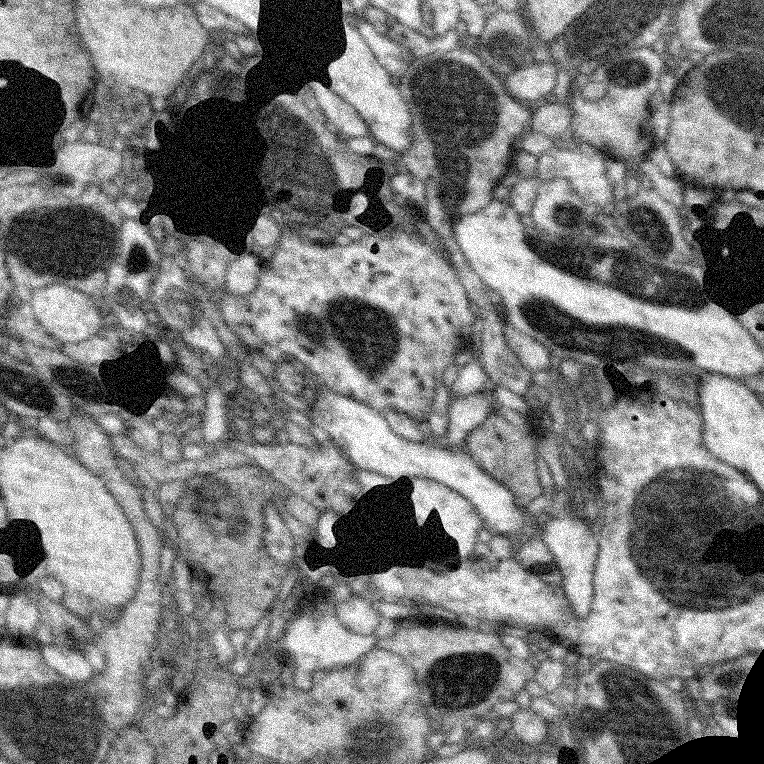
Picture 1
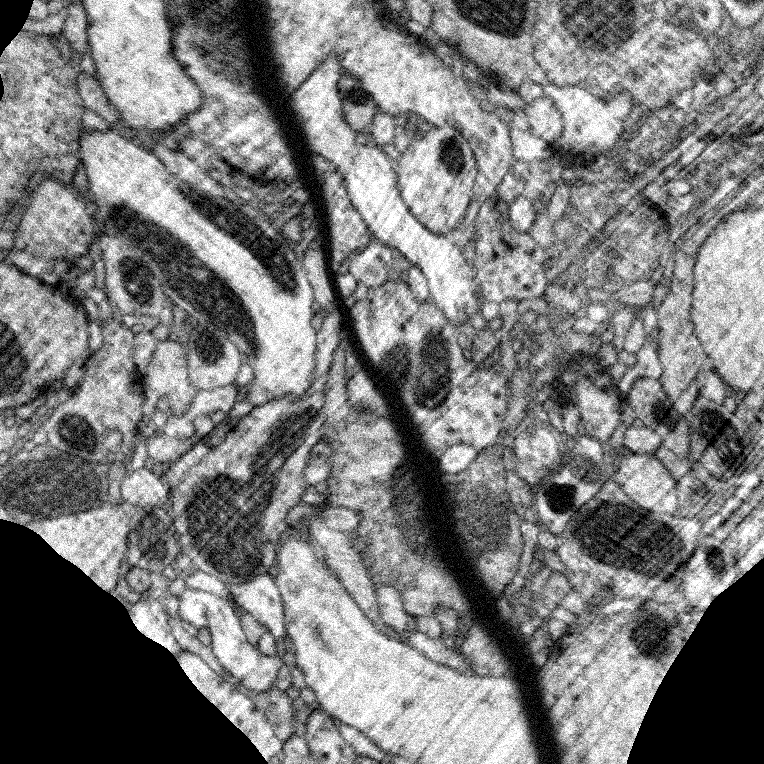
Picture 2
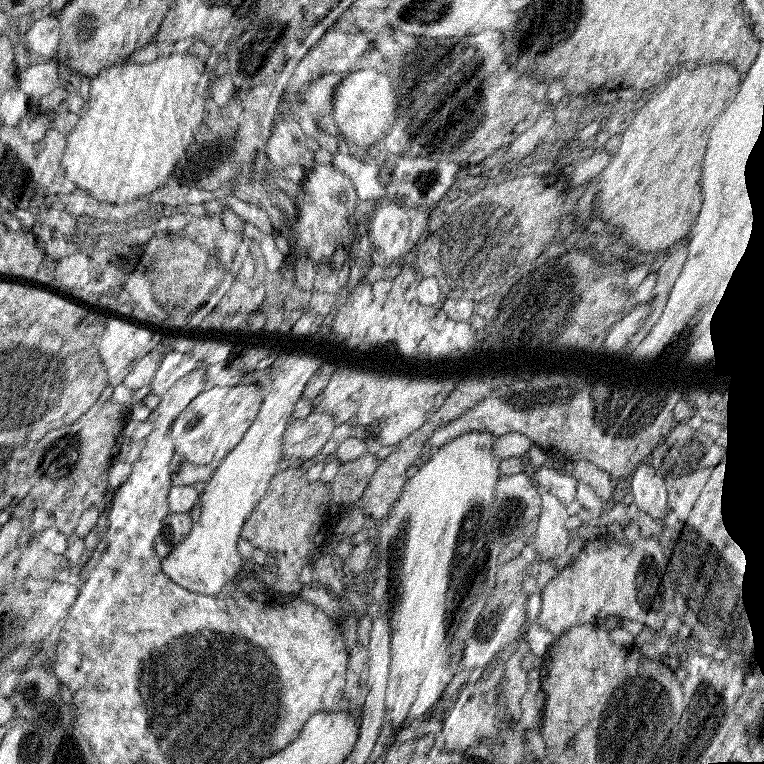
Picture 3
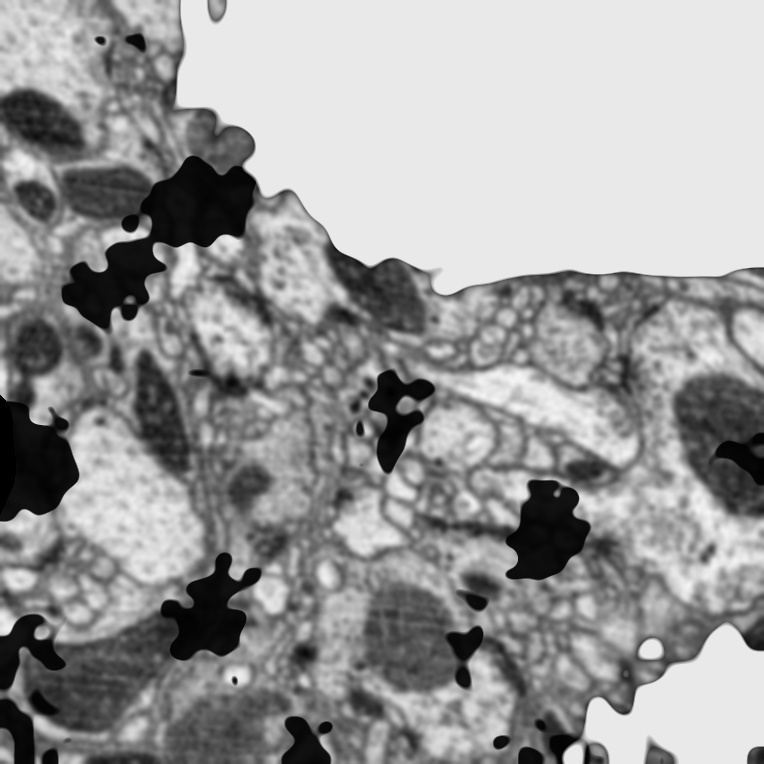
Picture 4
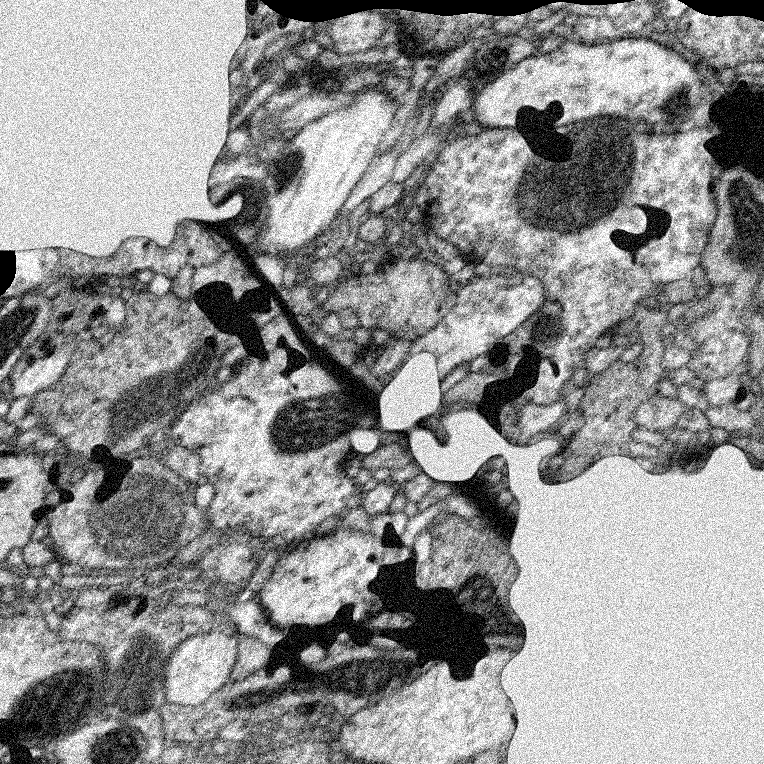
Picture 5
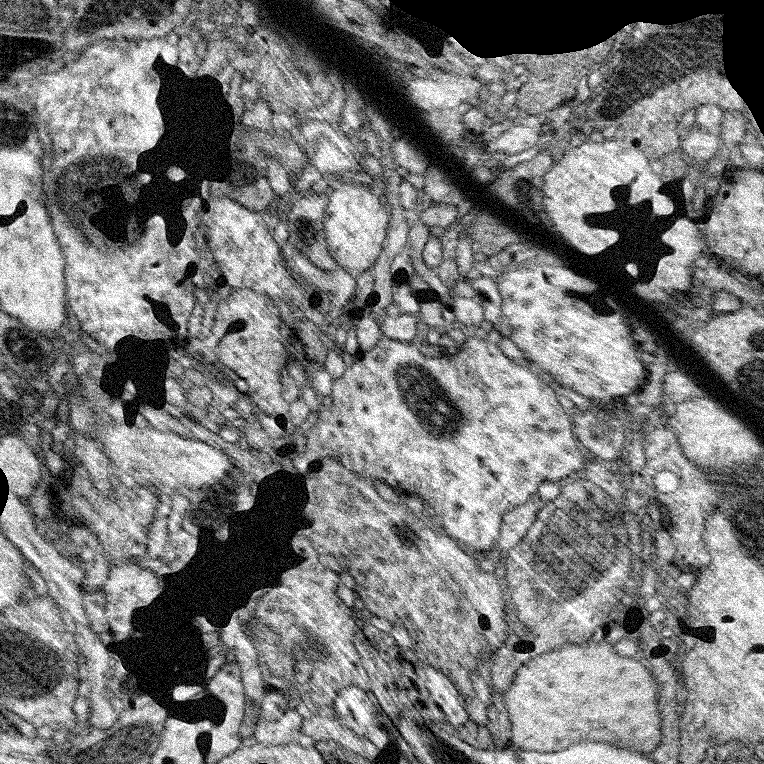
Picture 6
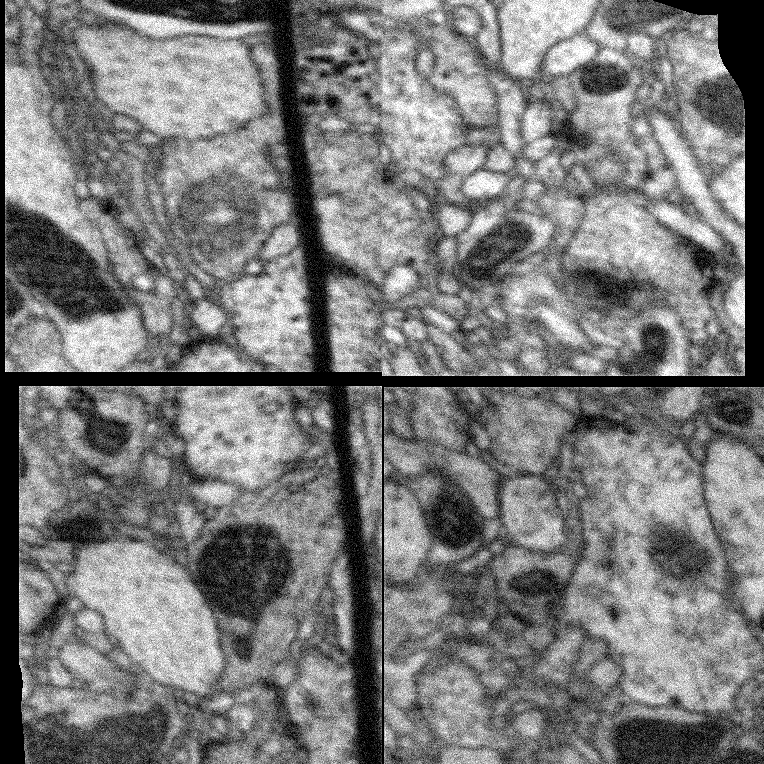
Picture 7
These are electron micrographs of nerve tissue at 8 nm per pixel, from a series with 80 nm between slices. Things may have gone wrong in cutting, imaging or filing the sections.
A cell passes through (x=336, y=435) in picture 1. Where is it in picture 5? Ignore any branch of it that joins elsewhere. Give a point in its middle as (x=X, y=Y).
(x=484, y=312)

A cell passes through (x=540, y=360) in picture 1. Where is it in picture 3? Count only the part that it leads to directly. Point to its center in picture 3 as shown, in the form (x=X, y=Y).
(x=548, y=328)

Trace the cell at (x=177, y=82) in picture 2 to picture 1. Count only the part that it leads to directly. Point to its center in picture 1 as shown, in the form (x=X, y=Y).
(x=741, y=432)

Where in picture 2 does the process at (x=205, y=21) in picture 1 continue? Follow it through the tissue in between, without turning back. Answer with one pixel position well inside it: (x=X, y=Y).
(x=436, y=651)

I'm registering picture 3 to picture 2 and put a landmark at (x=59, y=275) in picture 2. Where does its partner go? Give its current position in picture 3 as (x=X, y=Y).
(x=528, y=689)

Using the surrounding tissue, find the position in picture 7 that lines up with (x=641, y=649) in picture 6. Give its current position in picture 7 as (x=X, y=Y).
(x=107, y=123)

